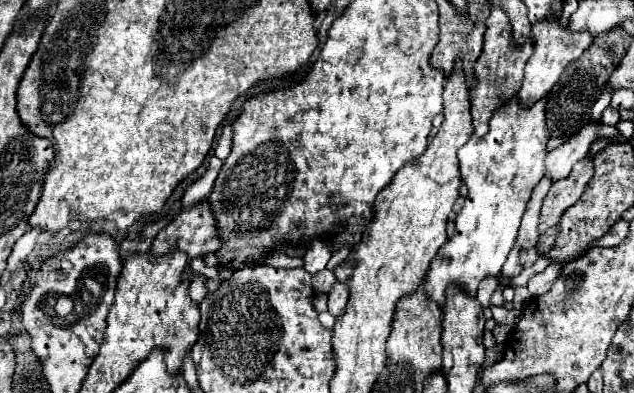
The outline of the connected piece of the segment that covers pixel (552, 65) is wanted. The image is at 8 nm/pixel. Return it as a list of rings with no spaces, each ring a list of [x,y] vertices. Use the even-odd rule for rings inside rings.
[[[548,17],[546,21],[534,23],[532,25],[532,35],[534,35],[534,53],[526,63],[524,83],[522,83],[522,89],[518,91],[518,97],[520,97],[522,105],[532,105],[540,97],[544,97],[554,87],[554,83],[558,81],[564,67],[568,63],[576,61],[592,41],[590,33],[570,33],[568,25],[560,23],[560,17]]]

